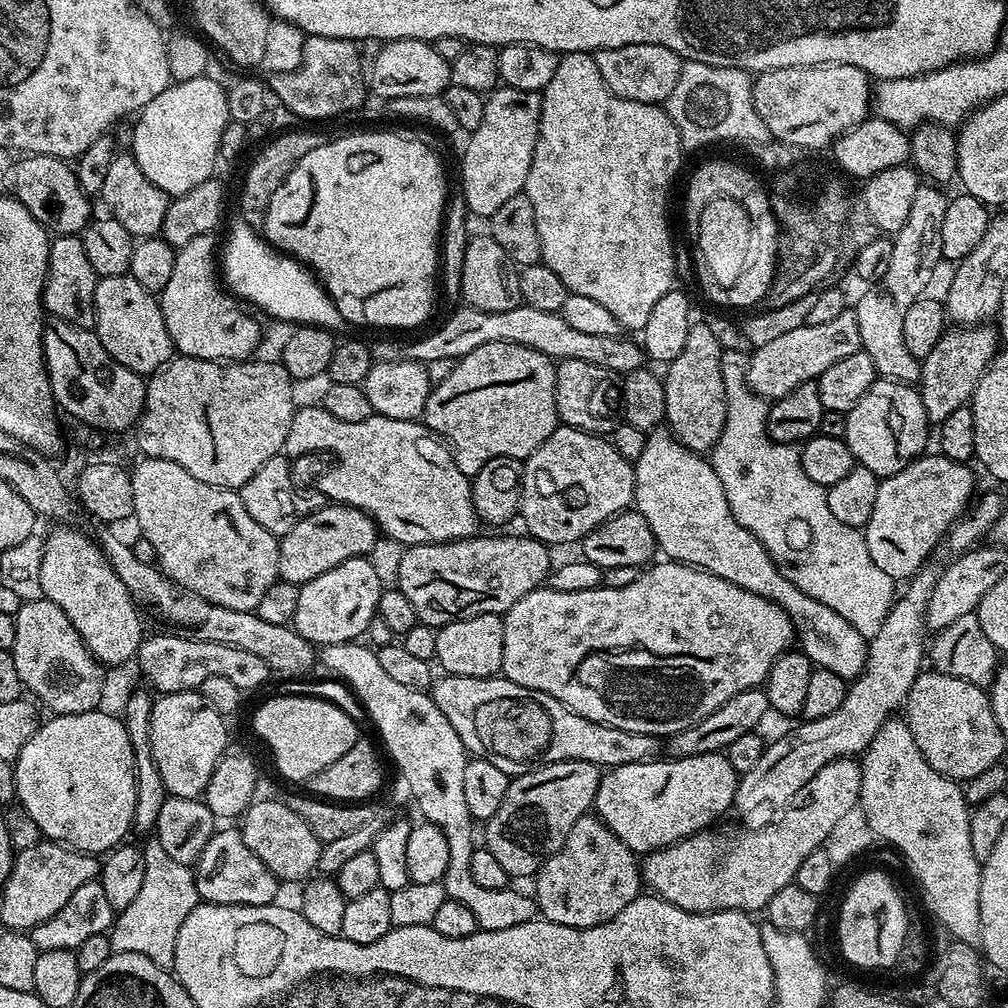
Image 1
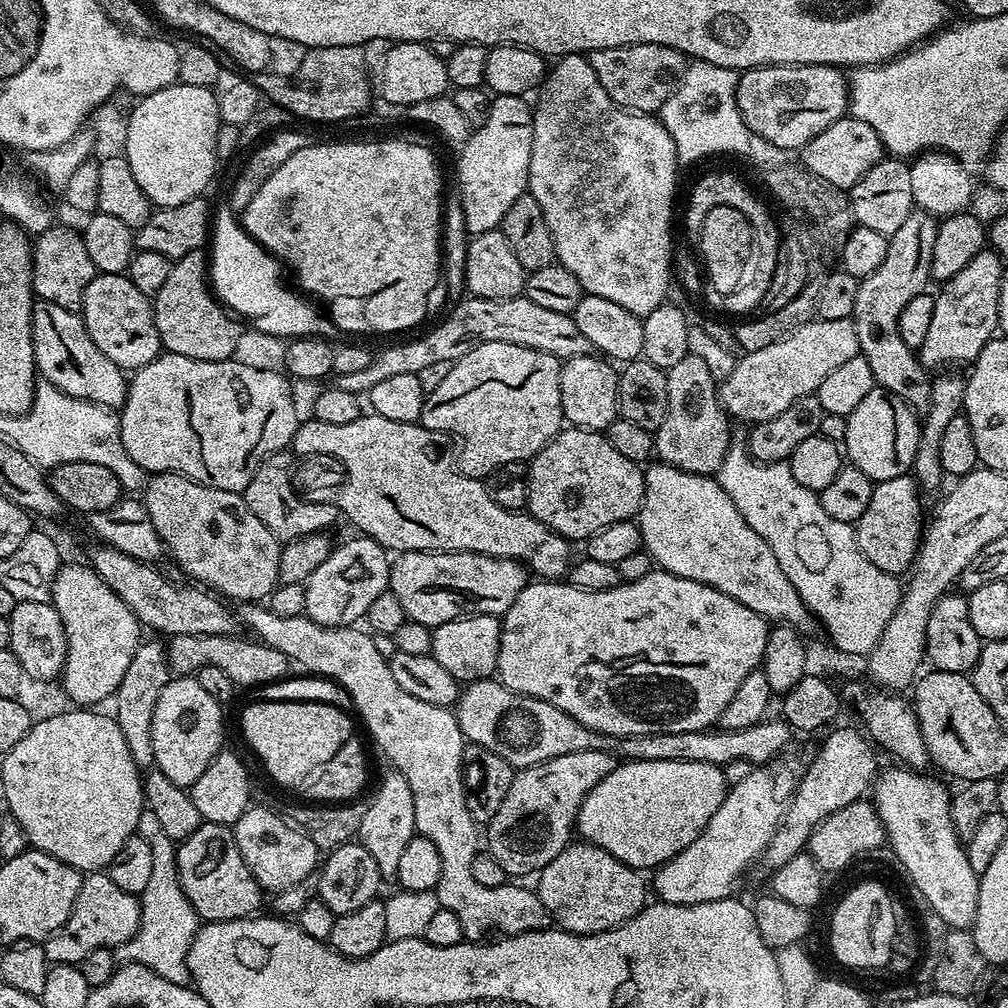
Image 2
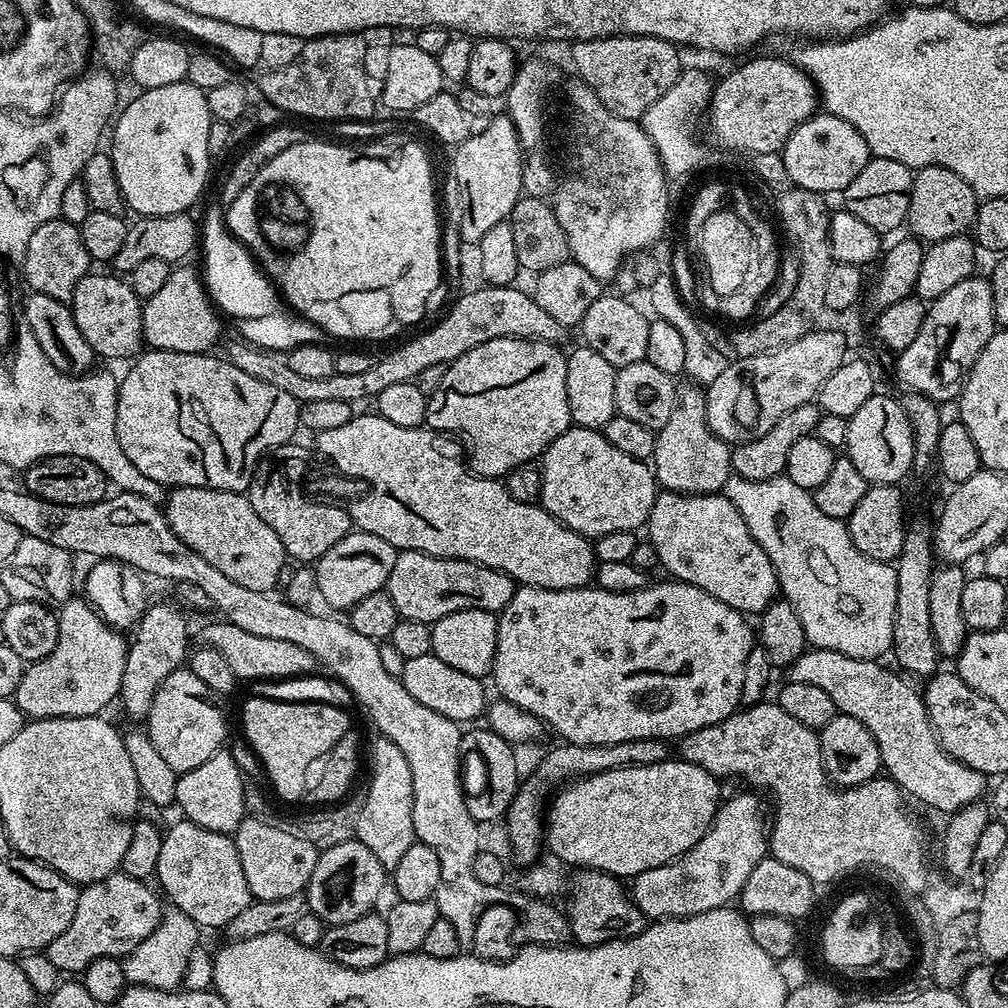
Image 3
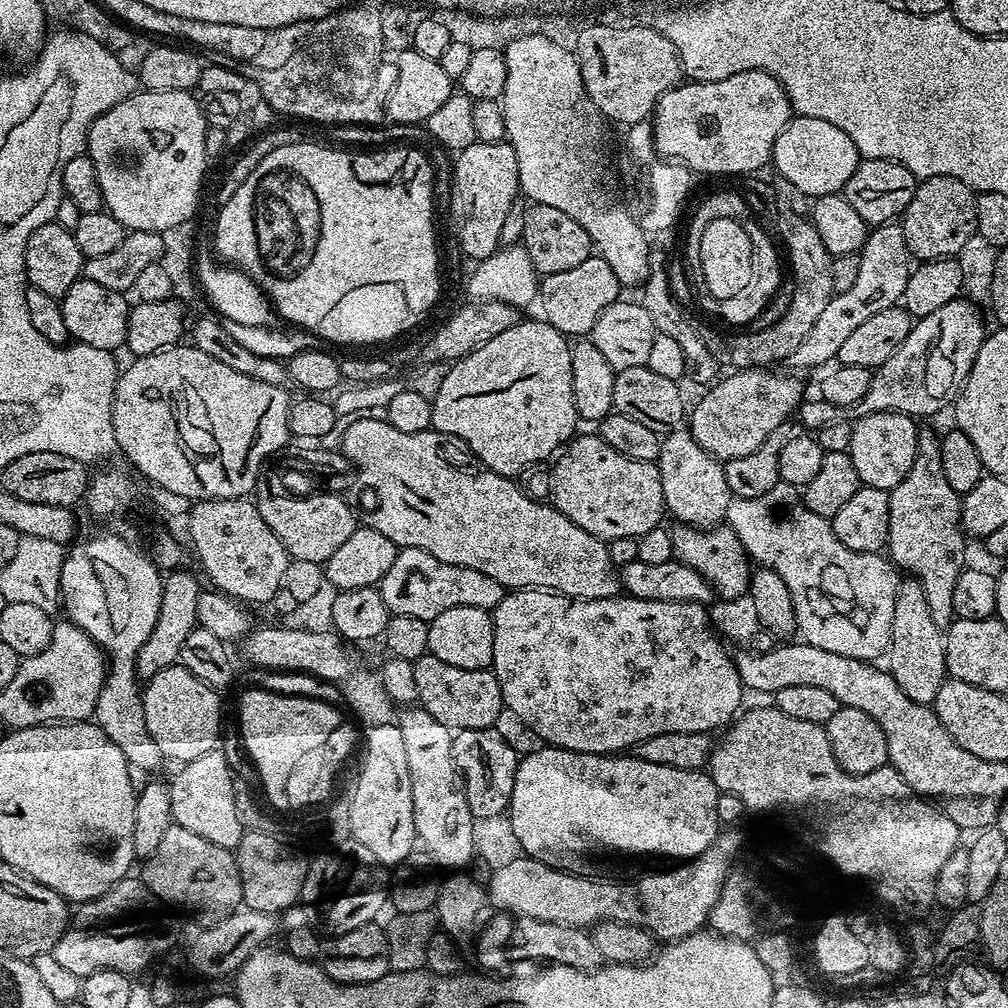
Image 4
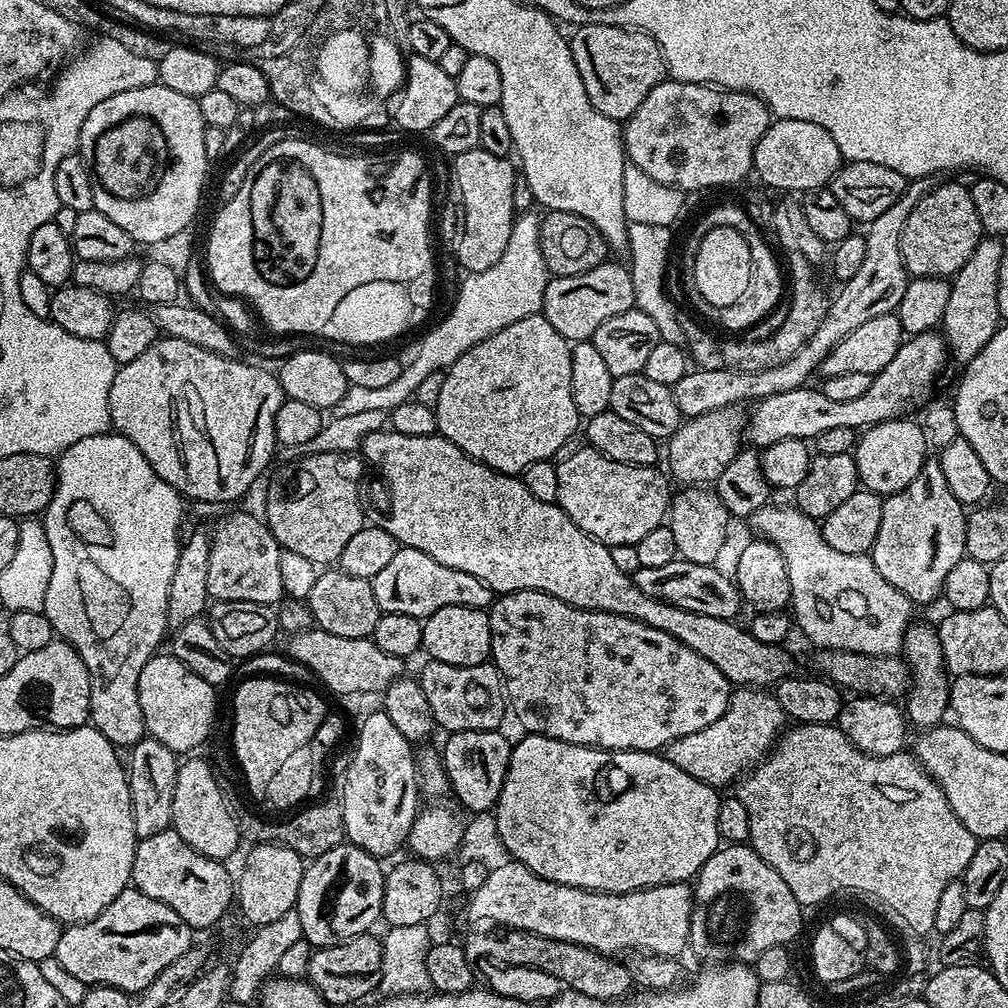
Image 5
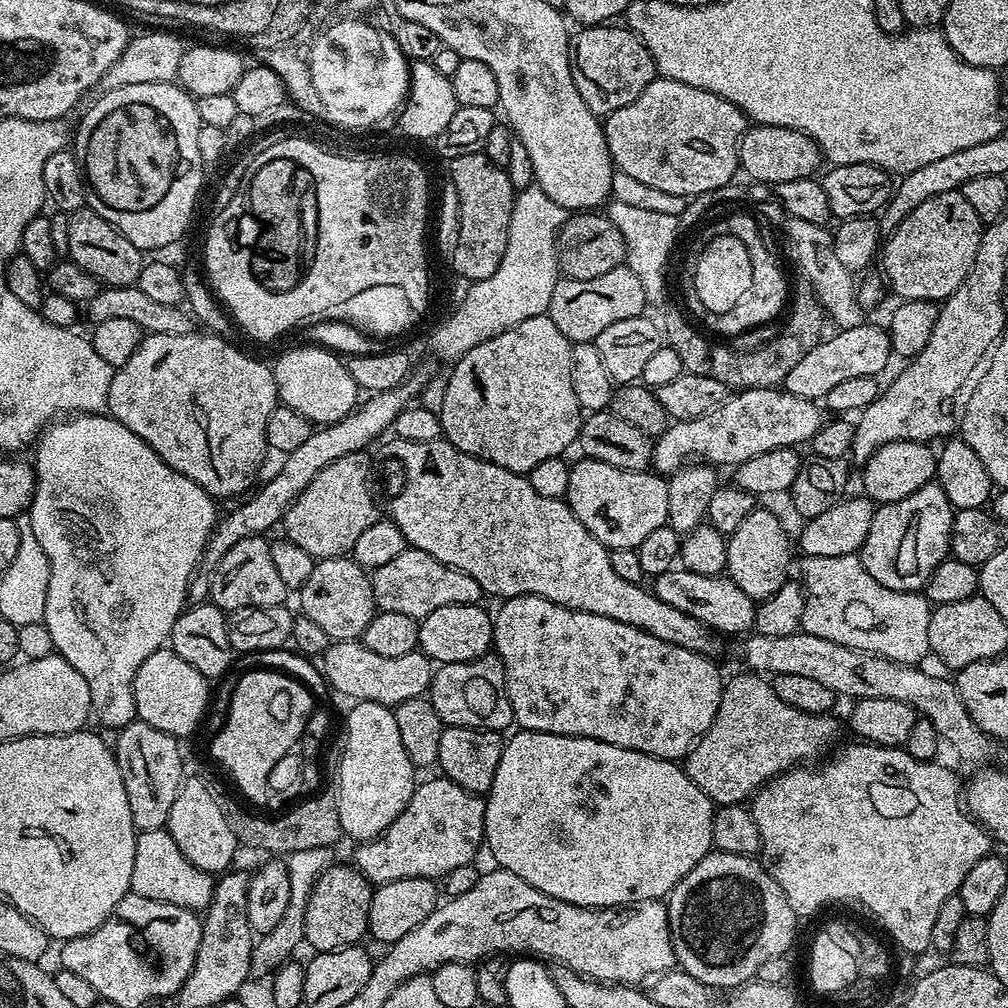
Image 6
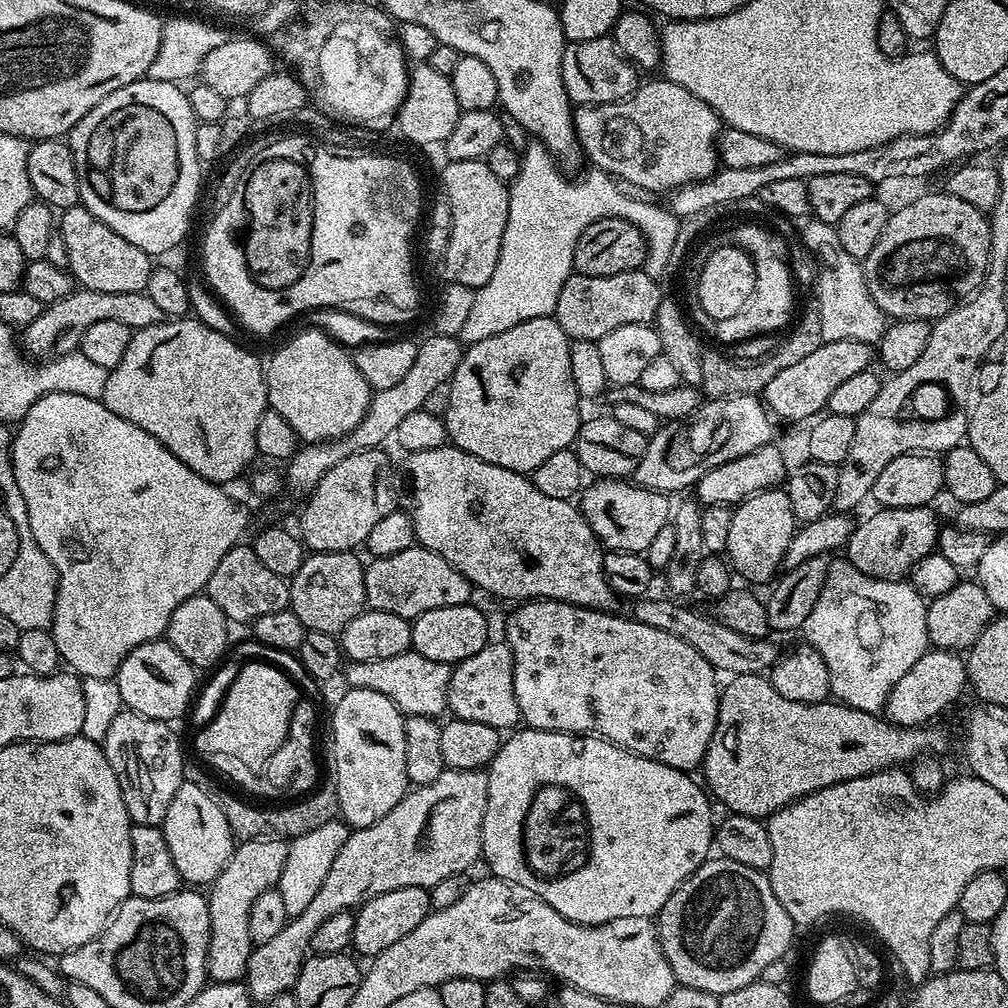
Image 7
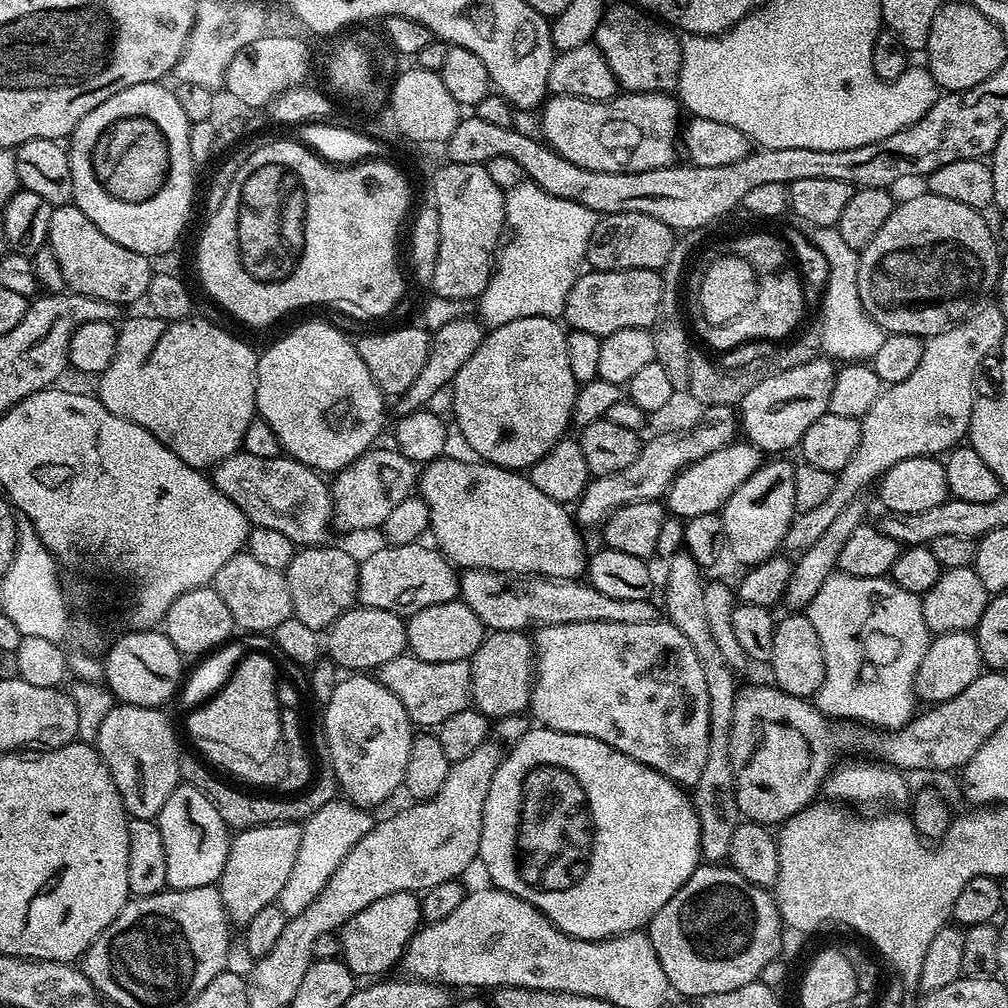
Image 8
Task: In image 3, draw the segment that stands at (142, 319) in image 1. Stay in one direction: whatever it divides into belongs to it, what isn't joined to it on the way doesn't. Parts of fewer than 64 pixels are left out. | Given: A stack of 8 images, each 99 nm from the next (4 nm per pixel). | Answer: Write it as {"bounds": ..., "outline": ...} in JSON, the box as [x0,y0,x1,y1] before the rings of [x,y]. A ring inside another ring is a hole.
{"bounds":[70,274,145,361],"outline":[[[116,274],[111,275],[84,276],[82,282],[74,286],[70,307],[74,314],[74,322],[78,322],[78,330],[82,330],[82,338],[90,342],[93,353],[97,357],[105,356],[108,360],[131,361],[145,347],[142,330],[144,309],[140,297],[134,294],[127,279]]]}

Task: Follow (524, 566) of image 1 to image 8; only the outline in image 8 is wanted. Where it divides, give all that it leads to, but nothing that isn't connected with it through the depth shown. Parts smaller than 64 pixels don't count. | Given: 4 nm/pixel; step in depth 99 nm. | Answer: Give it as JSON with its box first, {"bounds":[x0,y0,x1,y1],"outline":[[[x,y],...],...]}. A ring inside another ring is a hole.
{"bounds":[357,542,460,618],"outline":[[[424,542],[398,546],[388,544],[359,561],[357,601],[365,608],[390,610],[405,618],[413,616],[426,606],[457,599],[460,579],[455,567],[440,555],[435,547],[427,548]]]}

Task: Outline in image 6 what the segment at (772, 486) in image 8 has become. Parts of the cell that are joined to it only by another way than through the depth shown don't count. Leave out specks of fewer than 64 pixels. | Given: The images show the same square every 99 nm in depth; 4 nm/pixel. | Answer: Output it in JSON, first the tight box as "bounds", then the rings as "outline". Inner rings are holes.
{"bounds":[726,506,794,601],"outline":[[[757,506],[754,511],[752,511],[750,514],[746,514],[746,522],[742,522],[742,526],[738,526],[738,530],[734,530],[728,537],[728,567],[726,569],[726,575],[728,579],[734,581],[736,585],[741,588],[745,594],[750,597],[751,600],[754,601],[761,601],[765,600],[766,598],[770,598],[773,596],[774,593],[776,593],[783,584],[789,583],[790,576],[788,576],[788,567],[792,564],[792,548],[794,552],[794,544],[792,541],[792,544],[790,541],[788,541],[788,532],[786,529],[784,529],[784,524],[782,521],[779,520],[778,517],[775,516],[774,513],[771,512],[770,509],[764,508],[764,506]]]}

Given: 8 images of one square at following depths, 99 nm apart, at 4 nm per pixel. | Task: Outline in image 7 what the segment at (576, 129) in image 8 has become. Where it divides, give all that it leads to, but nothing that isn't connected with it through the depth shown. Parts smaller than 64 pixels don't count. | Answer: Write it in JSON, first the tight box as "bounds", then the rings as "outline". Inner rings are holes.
{"bounds":[574,78,722,194],"outline":[[[657,78],[657,80],[650,81],[649,84],[641,83],[627,100],[622,100],[619,104],[597,104],[595,106],[577,107],[574,112],[574,119],[576,121],[576,139],[580,141],[581,153],[585,157],[588,155],[589,161],[587,163],[601,168],[602,171],[607,172],[617,181],[631,184],[633,189],[640,190],[640,188],[645,188],[648,192],[665,192],[665,194],[668,194],[687,184],[710,178],[718,170],[718,141],[722,131],[720,117],[716,115],[713,108],[706,106],[706,102],[702,102],[702,98],[694,98],[694,94],[690,94],[690,90],[682,90],[682,86],[678,86],[669,80]]]}

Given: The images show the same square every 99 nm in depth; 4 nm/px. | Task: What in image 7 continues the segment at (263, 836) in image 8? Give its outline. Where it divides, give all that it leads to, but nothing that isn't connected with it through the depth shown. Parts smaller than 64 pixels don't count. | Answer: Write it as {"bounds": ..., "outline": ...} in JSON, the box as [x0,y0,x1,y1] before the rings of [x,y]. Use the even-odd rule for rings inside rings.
{"bounds":[206,838,288,984],"outline":[[[279,838],[237,843],[222,874],[218,874],[218,878],[207,889],[206,899],[210,910],[209,981],[230,984],[245,979],[248,959],[254,947],[250,938],[250,906],[254,906],[254,898],[258,898],[258,894],[279,885],[287,853],[288,844]]]}

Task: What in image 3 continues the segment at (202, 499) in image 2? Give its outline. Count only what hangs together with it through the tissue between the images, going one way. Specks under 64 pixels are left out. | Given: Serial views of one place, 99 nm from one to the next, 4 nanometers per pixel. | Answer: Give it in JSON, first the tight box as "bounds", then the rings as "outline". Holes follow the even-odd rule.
{"bounds":[162,488,286,593],"outline":[[[173,488],[167,493],[162,511],[168,517],[168,528],[190,550],[202,554],[210,566],[222,570],[230,582],[266,593],[280,584],[280,571],[286,566],[284,547],[278,542],[278,534],[254,514],[247,495],[213,488]]]}

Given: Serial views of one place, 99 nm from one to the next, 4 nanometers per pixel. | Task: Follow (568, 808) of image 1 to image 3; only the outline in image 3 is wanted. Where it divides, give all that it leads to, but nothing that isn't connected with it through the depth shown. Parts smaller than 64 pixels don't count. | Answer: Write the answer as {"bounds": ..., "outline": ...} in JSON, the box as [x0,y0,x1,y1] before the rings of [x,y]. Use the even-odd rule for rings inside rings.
{"bounds":[506,740,670,866],"outline":[[[631,740],[617,744],[569,744],[560,742],[557,745],[557,748],[550,749],[541,758],[536,773],[529,780],[527,777],[517,788],[516,796],[508,807],[506,817],[508,848],[520,866],[531,866],[541,859],[540,848],[542,852],[546,844],[546,805],[557,786],[563,785],[565,782],[575,781],[577,778],[592,776],[596,772],[605,772],[611,768],[650,766],[667,760],[670,756],[669,745],[662,740]]]}

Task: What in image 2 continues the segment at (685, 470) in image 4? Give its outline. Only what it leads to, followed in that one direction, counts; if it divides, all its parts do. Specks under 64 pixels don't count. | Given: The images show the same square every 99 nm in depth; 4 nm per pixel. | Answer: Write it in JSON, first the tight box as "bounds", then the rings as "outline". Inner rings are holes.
{"bounds":[654,354,734,477],"outline":[[[689,354],[667,369],[666,422],[658,426],[654,434],[654,452],[663,463],[690,474],[715,477],[734,442],[733,425],[720,402],[717,377],[713,376],[710,366],[702,358]],[[729,424],[729,425],[728,425]]]}

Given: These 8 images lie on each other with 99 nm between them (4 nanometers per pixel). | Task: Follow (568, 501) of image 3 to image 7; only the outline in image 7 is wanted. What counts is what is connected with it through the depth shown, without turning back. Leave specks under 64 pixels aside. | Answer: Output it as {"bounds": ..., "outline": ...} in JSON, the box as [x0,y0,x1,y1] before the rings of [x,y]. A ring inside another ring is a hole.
{"bounds":[578,478,670,554],"outline":[[[596,478],[591,482],[592,485],[589,483],[583,489],[578,507],[584,521],[605,549],[642,554],[657,536],[658,530],[670,523],[669,497],[665,493],[642,488],[624,478]]]}

